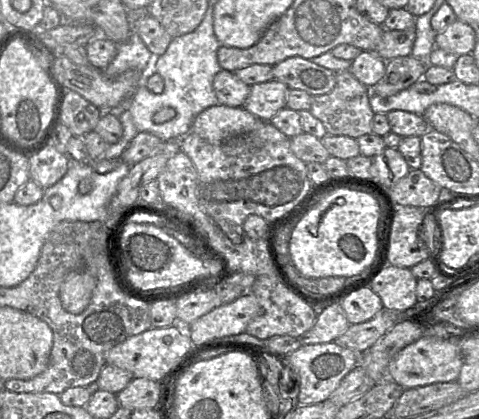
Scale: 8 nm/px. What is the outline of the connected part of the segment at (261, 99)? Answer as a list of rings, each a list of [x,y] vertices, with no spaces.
[[[277,80],[250,86],[250,93],[243,104],[248,112],[262,121],[269,122],[286,107],[289,87]]]

